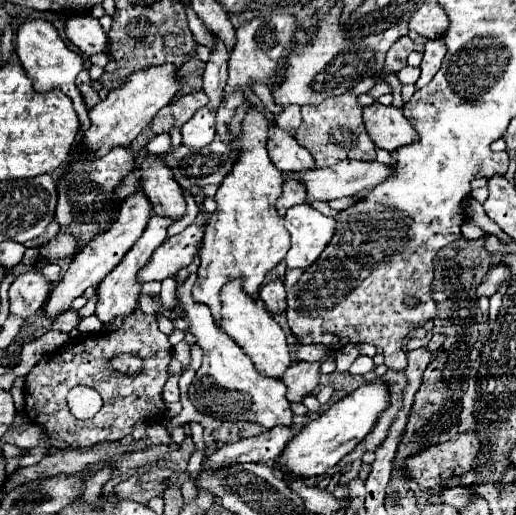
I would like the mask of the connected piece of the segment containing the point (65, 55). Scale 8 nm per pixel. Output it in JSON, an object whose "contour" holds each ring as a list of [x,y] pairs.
{"contour":[[[31,19],[31,21],[25,21],[19,27],[19,31],[17,31],[17,55],[19,55],[19,61],[21,61],[27,77],[33,81],[33,87],[39,93],[59,89],[59,91],[63,91],[65,95],[69,95],[73,99],[73,105],[75,105],[75,111],[77,111],[79,123],[81,123],[81,127],[79,127],[79,141],[81,141],[81,133],[89,127],[89,115],[87,115],[89,109],[87,109],[87,105],[81,97],[81,91],[77,89],[77,83],[75,83],[75,77],[83,69],[81,55],[71,51],[63,43],[63,39],[55,31],[55,27],[45,19]]]}

